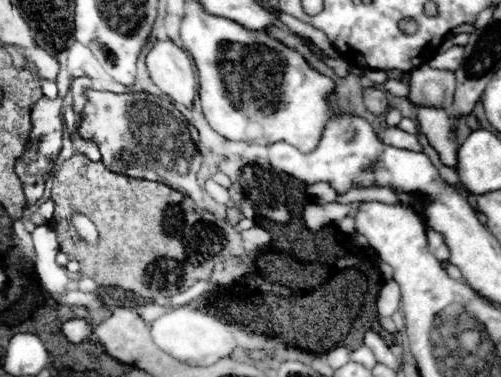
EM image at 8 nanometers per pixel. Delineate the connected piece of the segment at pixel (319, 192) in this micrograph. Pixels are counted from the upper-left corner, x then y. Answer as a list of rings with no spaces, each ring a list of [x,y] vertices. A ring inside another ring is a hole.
[[[318,182],[318,184],[308,186],[306,192],[310,196],[314,196],[314,200],[320,202],[320,204],[328,204],[328,202],[334,202],[336,200],[336,192],[328,184],[324,184],[324,182]]]

